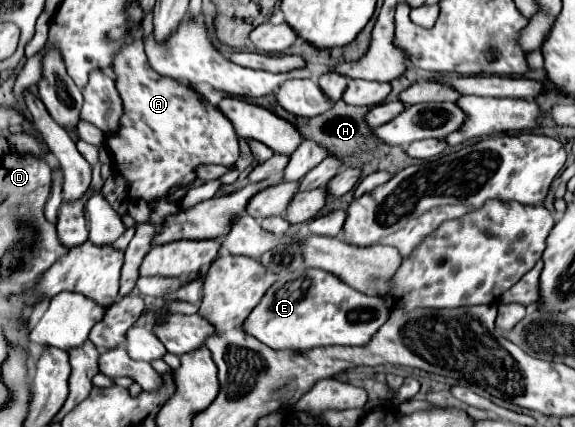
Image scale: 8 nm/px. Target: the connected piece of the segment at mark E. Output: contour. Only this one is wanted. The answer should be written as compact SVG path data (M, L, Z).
M305 267L305 271L287 273L267 289L263 299L243 321L243 333L277 351L311 351L329 345L365 345L387 317L389 309L381 297L363 295L327 271Z

